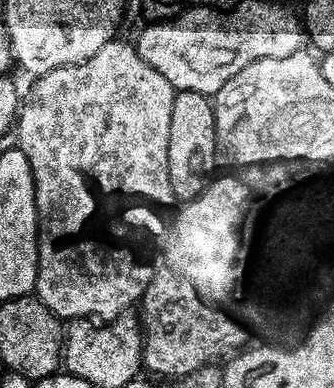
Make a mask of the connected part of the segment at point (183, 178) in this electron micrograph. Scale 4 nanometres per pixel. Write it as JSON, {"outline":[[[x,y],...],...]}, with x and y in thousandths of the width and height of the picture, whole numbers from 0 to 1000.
{"outline":[[[539,232],[518,258],[518,309],[506,309],[506,474],[512,505],[527,523],[578,515],[620,482],[626,461],[647,446],[644,430],[644,278],[635,255],[602,237]]]}

